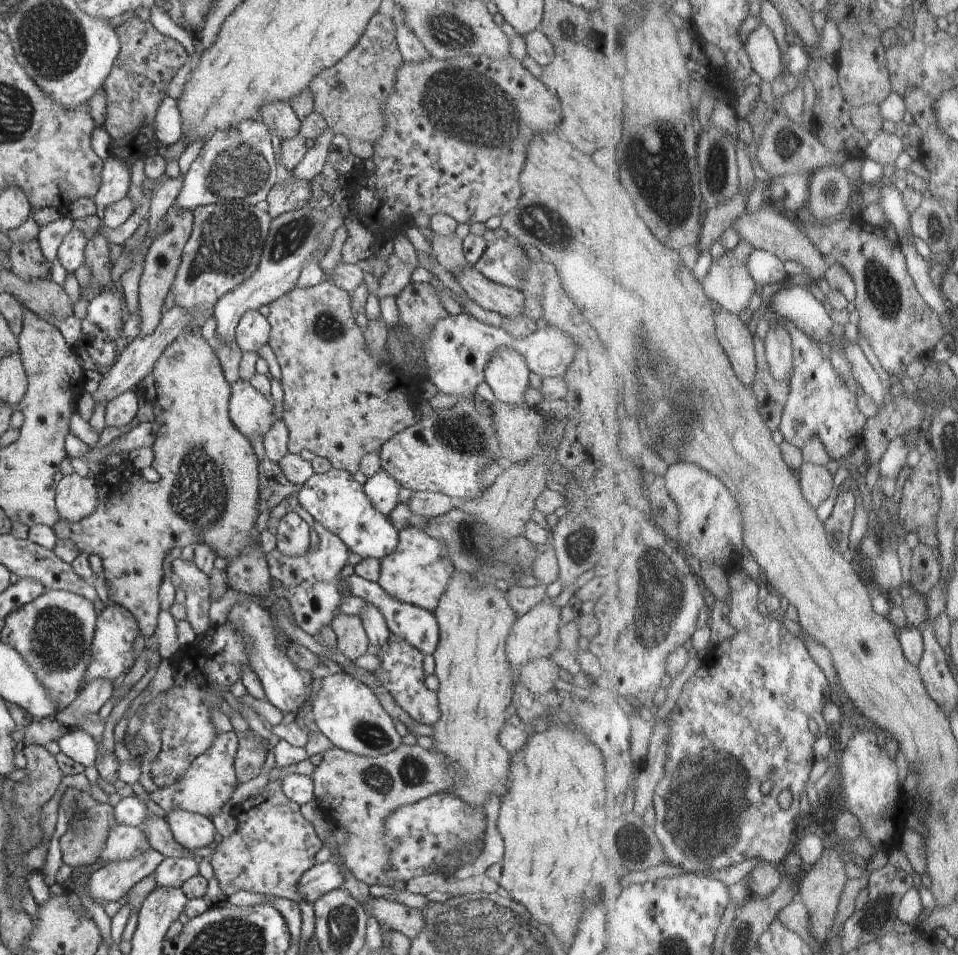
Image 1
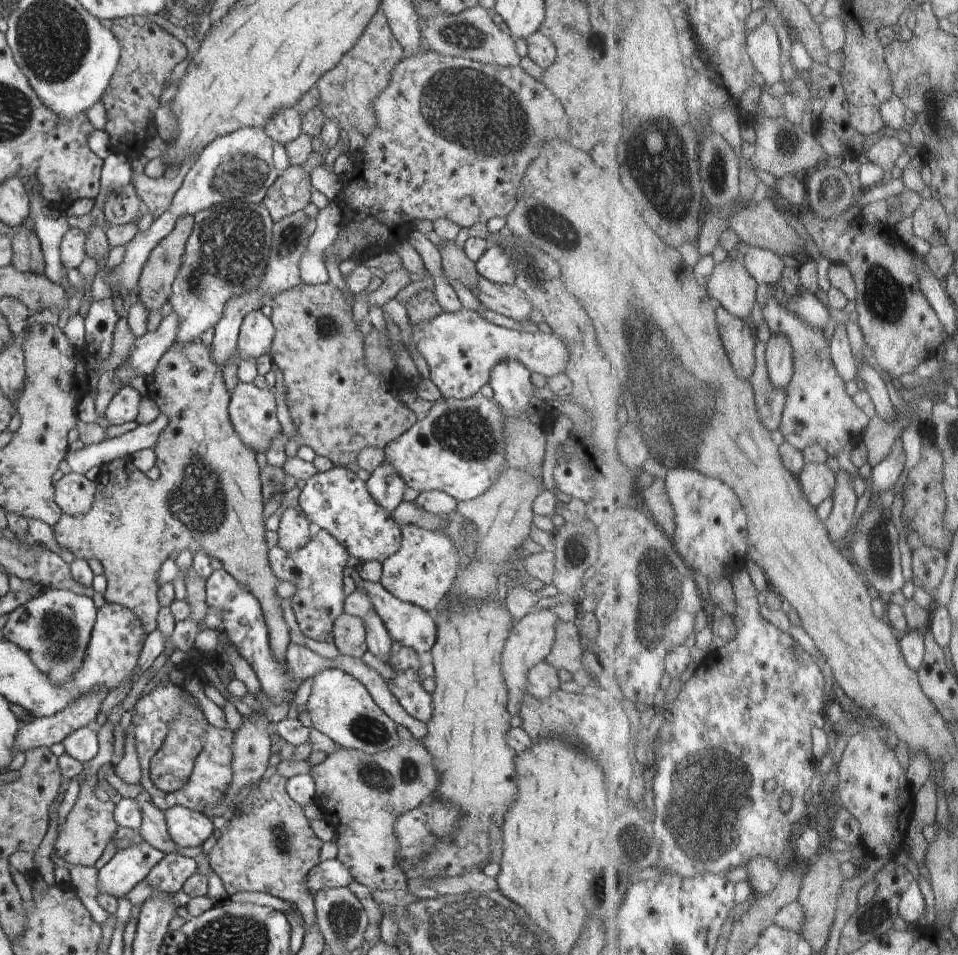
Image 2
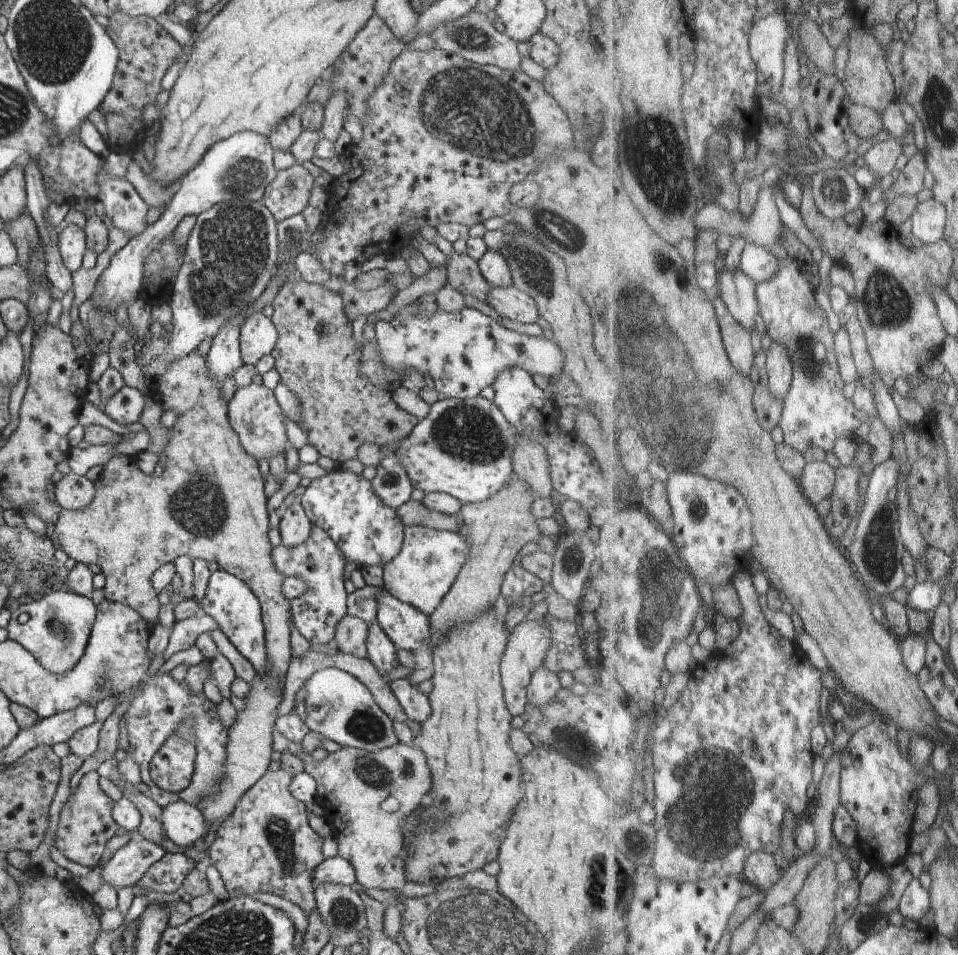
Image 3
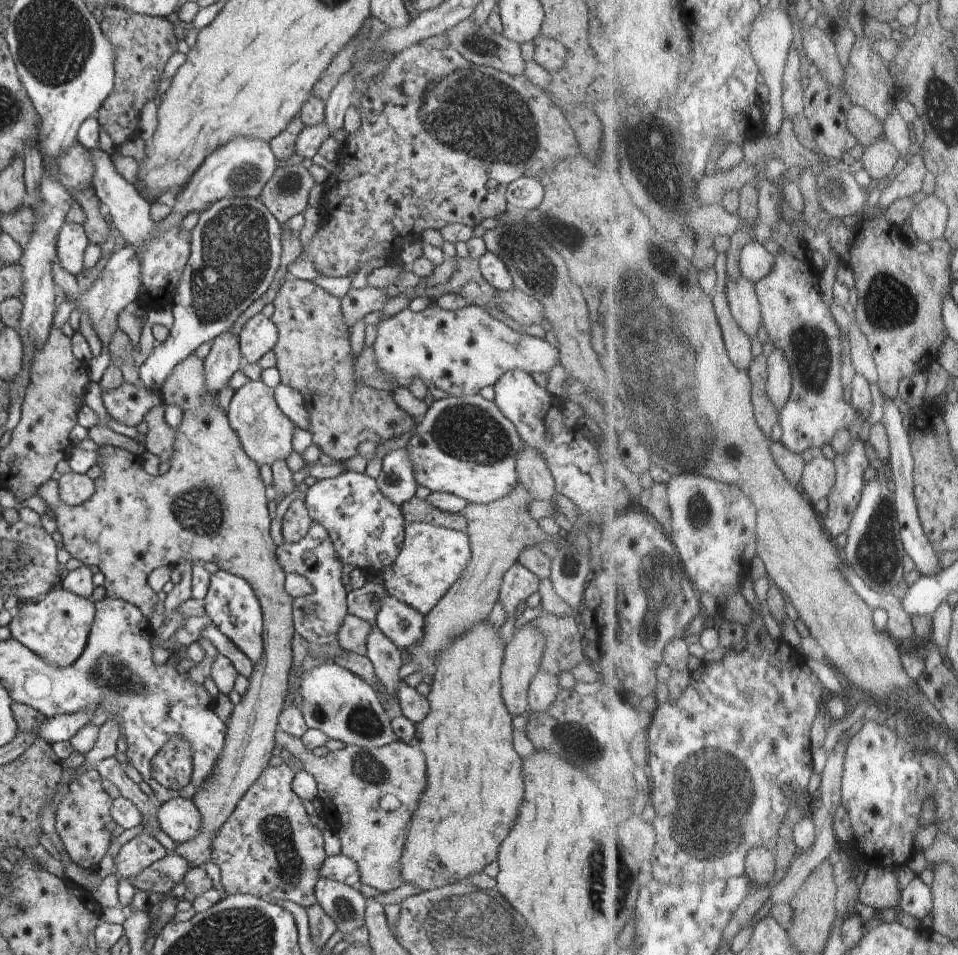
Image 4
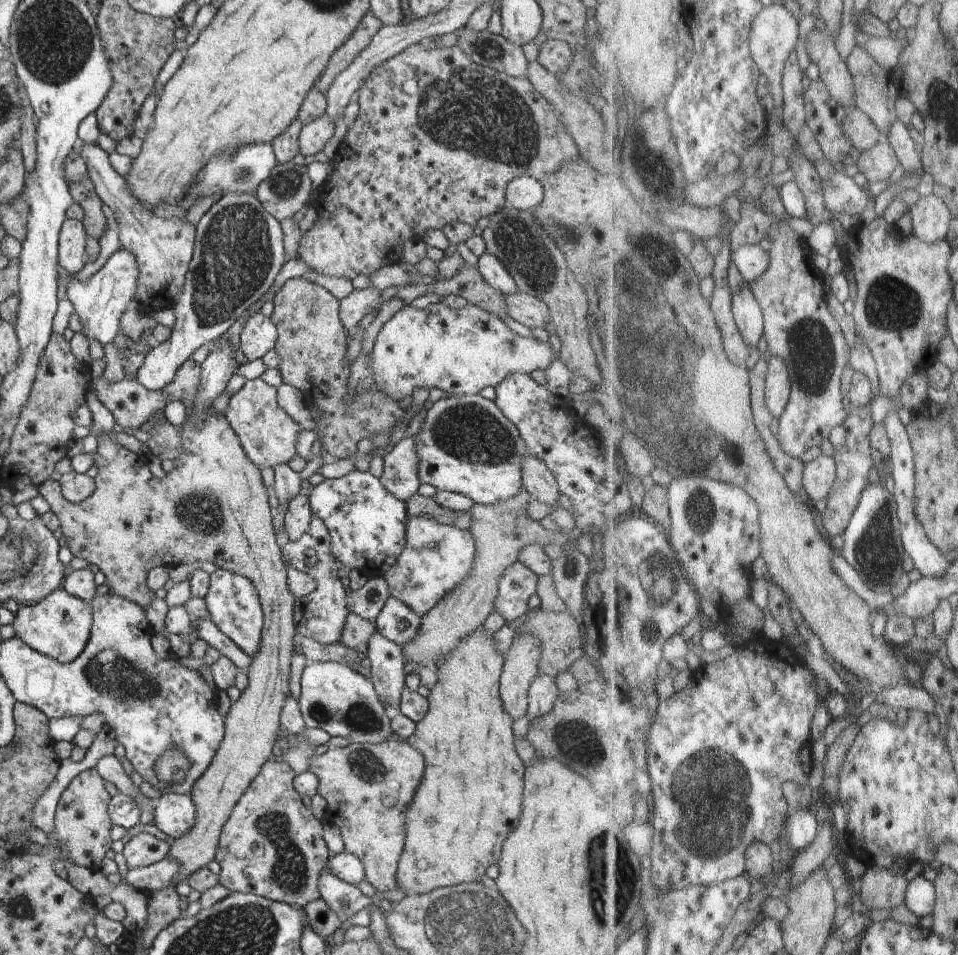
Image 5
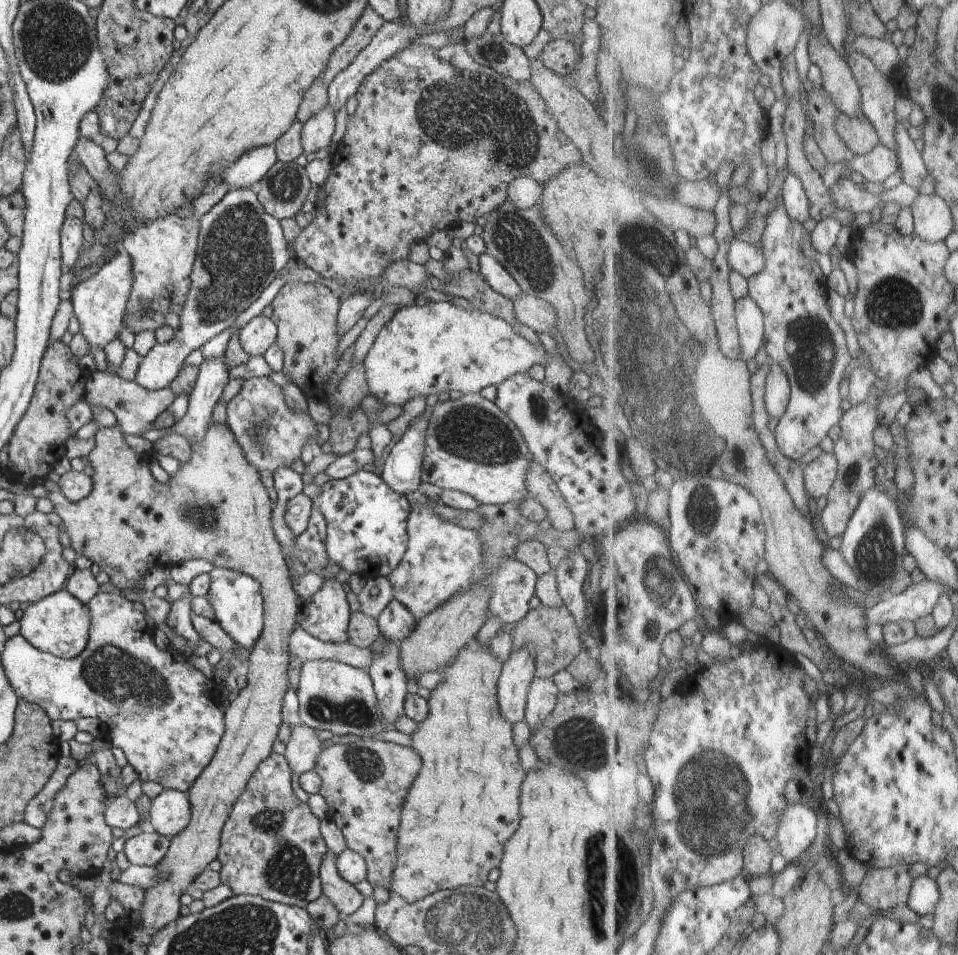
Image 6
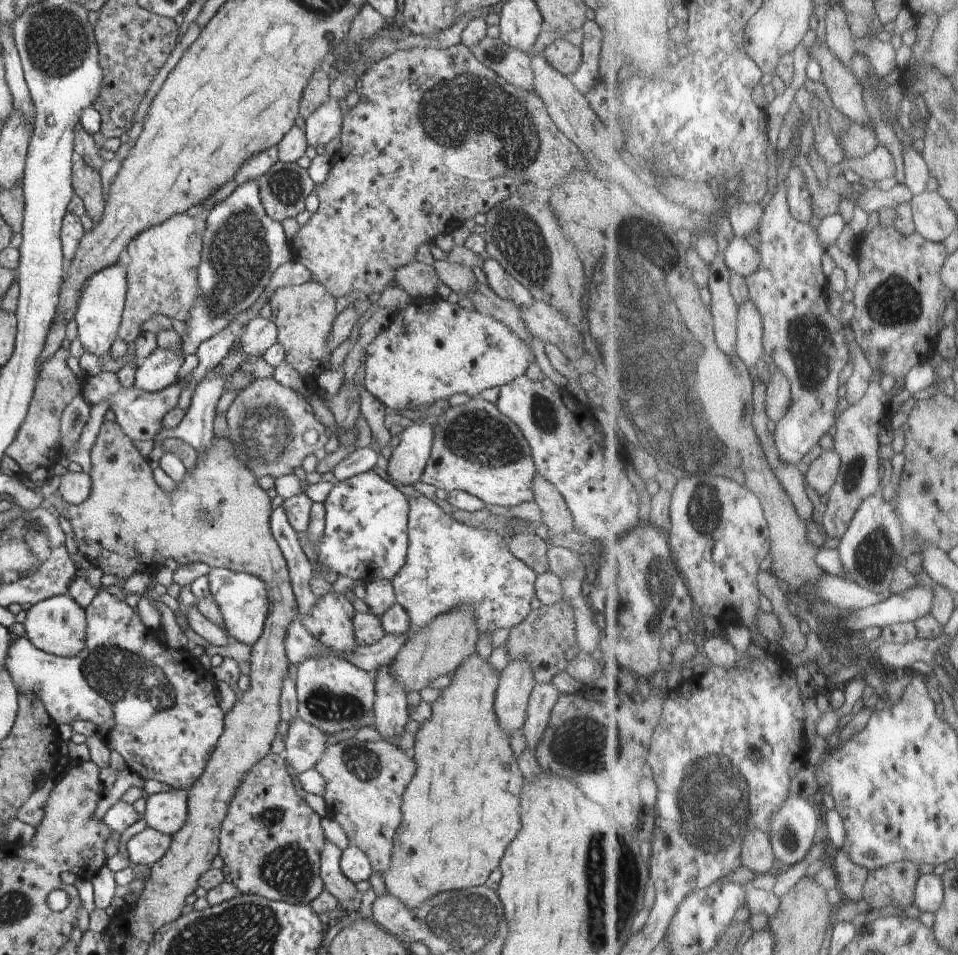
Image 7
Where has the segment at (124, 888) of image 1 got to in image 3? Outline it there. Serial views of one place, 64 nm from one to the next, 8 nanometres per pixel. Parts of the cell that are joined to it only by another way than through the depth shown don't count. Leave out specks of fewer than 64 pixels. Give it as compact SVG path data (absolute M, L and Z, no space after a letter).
M132 836L128 840L118 842L112 858L102 867L102 878L117 891L124 886L132 887L139 884L148 869L158 865L166 853L158 844Z

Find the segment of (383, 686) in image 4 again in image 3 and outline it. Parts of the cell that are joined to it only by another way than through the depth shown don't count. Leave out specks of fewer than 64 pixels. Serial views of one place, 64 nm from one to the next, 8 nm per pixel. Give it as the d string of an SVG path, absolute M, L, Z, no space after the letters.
M377 619L368 623L368 626L366 641L368 658L375 664L381 676L389 683L388 672L399 665L397 647L388 638L388 634L382 630L382 626L378 624Z

